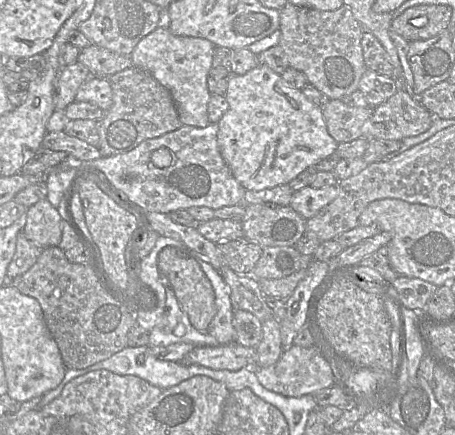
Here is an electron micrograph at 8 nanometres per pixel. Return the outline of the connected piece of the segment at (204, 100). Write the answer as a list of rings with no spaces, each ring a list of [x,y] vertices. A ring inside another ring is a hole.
[[[158,26],[143,37],[130,55],[132,66],[150,73],[170,93],[182,125],[204,128],[210,124],[207,78],[215,45],[207,39],[175,36],[167,26]]]

